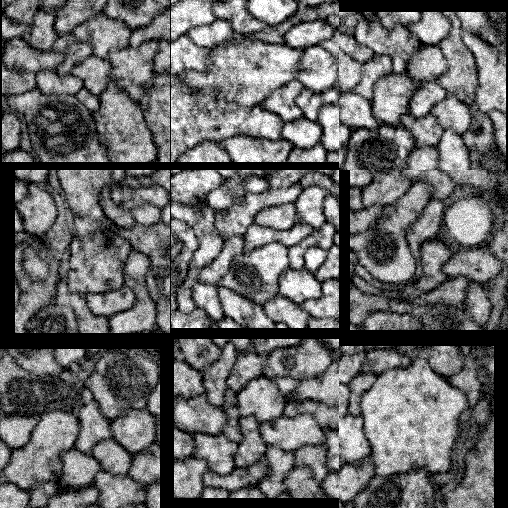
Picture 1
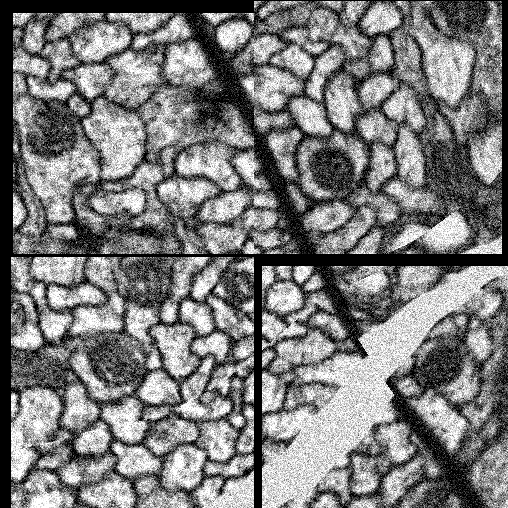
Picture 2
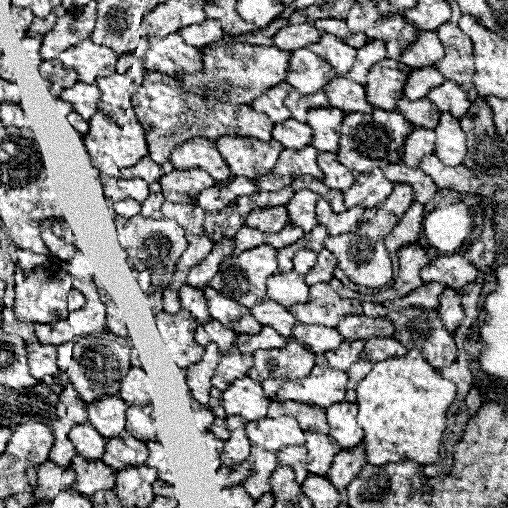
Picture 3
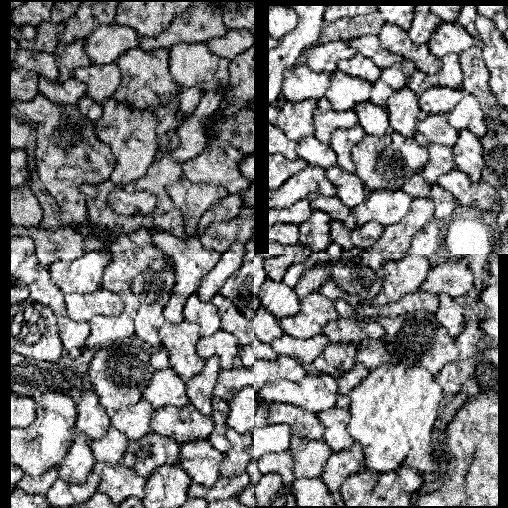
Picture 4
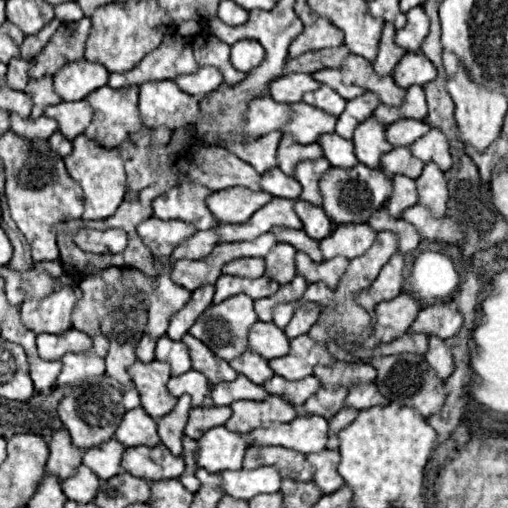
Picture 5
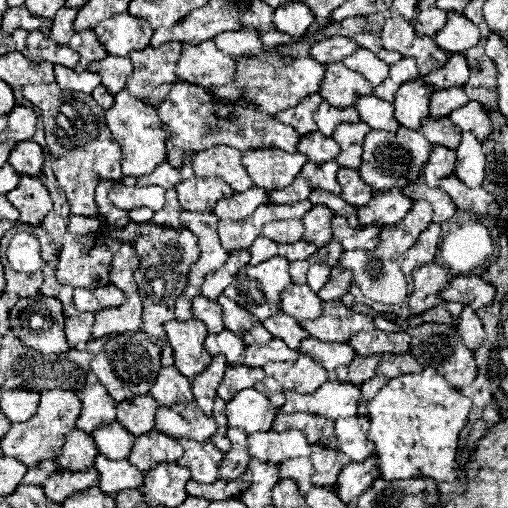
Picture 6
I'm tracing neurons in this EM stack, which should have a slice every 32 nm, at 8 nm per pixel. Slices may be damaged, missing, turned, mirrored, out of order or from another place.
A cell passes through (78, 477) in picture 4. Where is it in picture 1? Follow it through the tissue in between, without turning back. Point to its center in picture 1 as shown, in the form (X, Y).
(78, 470)

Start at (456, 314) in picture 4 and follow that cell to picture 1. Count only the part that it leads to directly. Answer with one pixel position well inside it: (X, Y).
(478, 307)

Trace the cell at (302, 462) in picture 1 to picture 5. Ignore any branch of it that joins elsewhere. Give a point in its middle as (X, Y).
(263, 505)

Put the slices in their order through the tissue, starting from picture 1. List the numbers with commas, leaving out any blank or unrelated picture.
1, 3, 6, 2, 5, 4

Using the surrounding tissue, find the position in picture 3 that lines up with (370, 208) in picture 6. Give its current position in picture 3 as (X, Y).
(354, 191)

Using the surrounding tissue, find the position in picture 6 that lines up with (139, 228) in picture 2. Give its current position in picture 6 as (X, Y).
(158, 223)

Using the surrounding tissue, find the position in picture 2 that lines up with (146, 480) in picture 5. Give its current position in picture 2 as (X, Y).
(196, 422)

